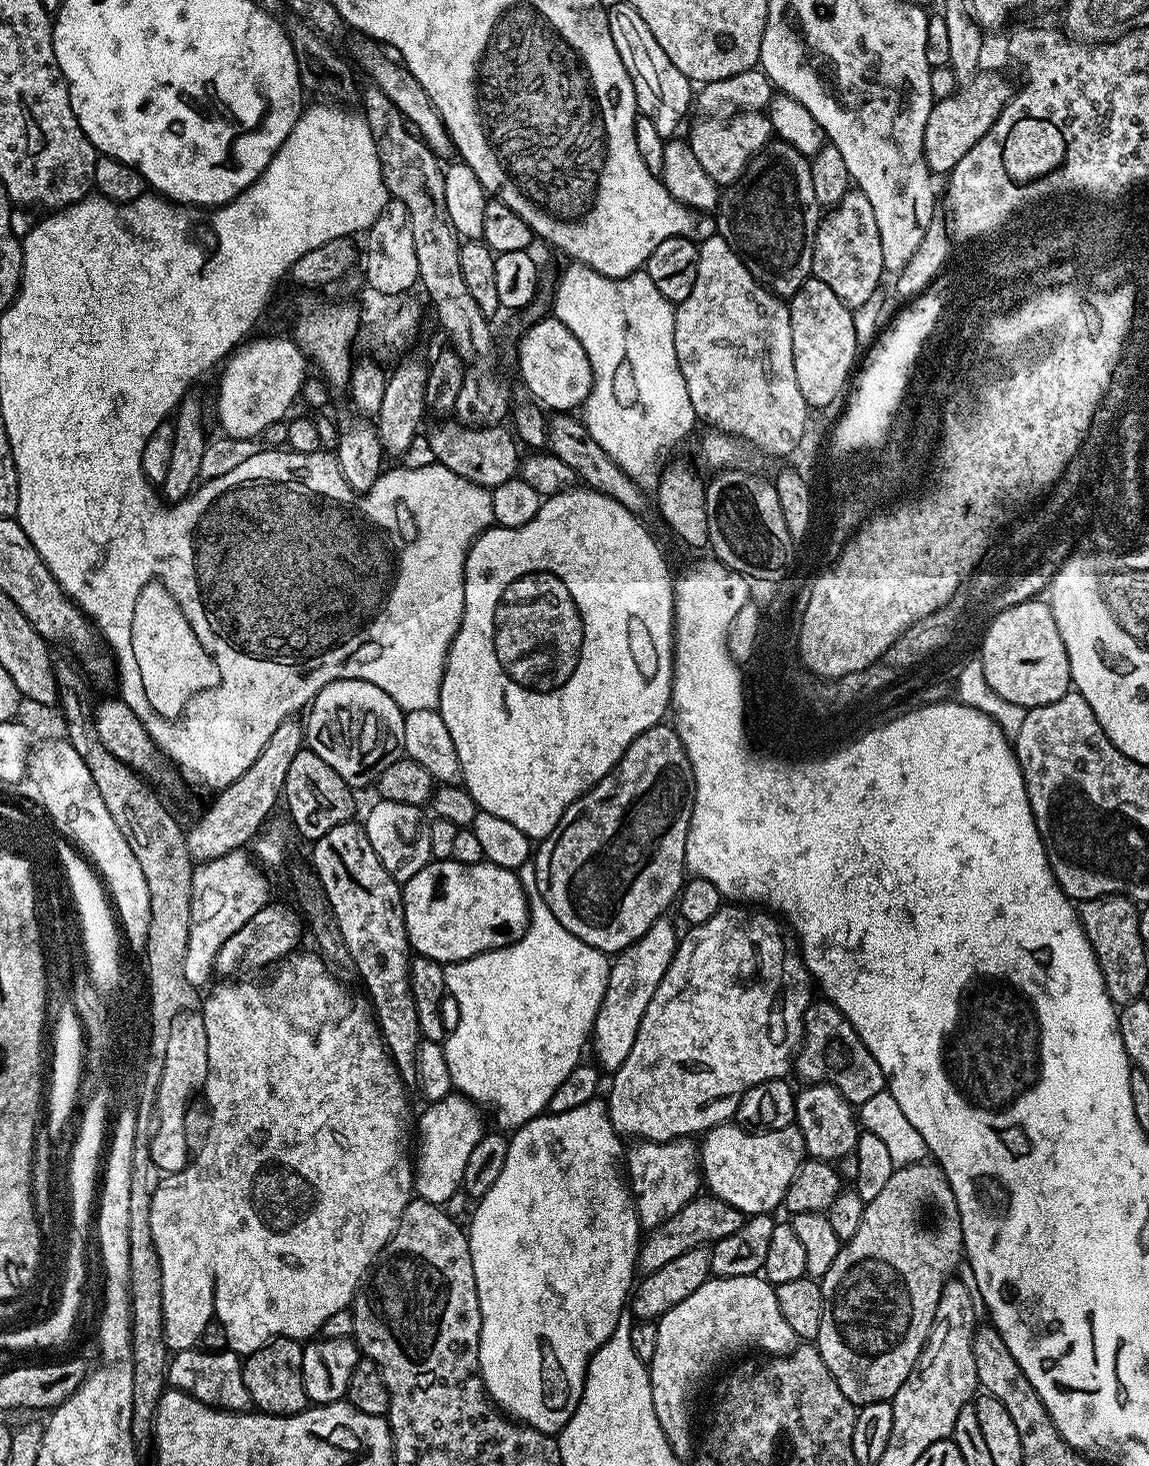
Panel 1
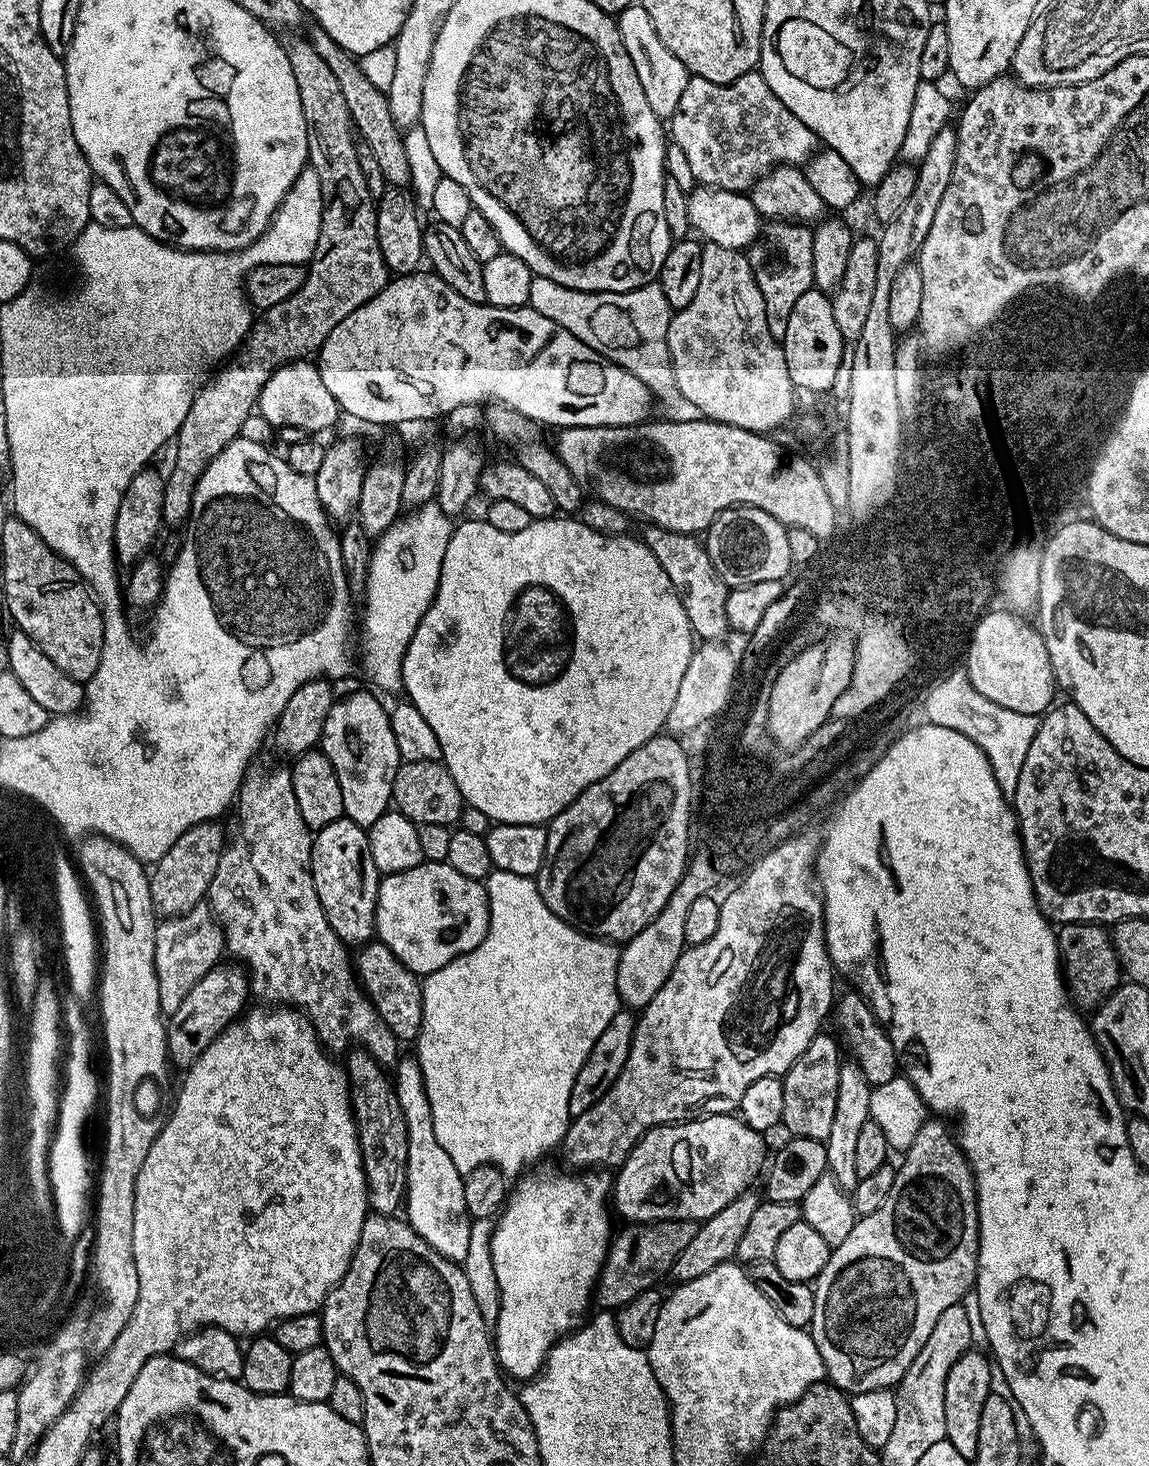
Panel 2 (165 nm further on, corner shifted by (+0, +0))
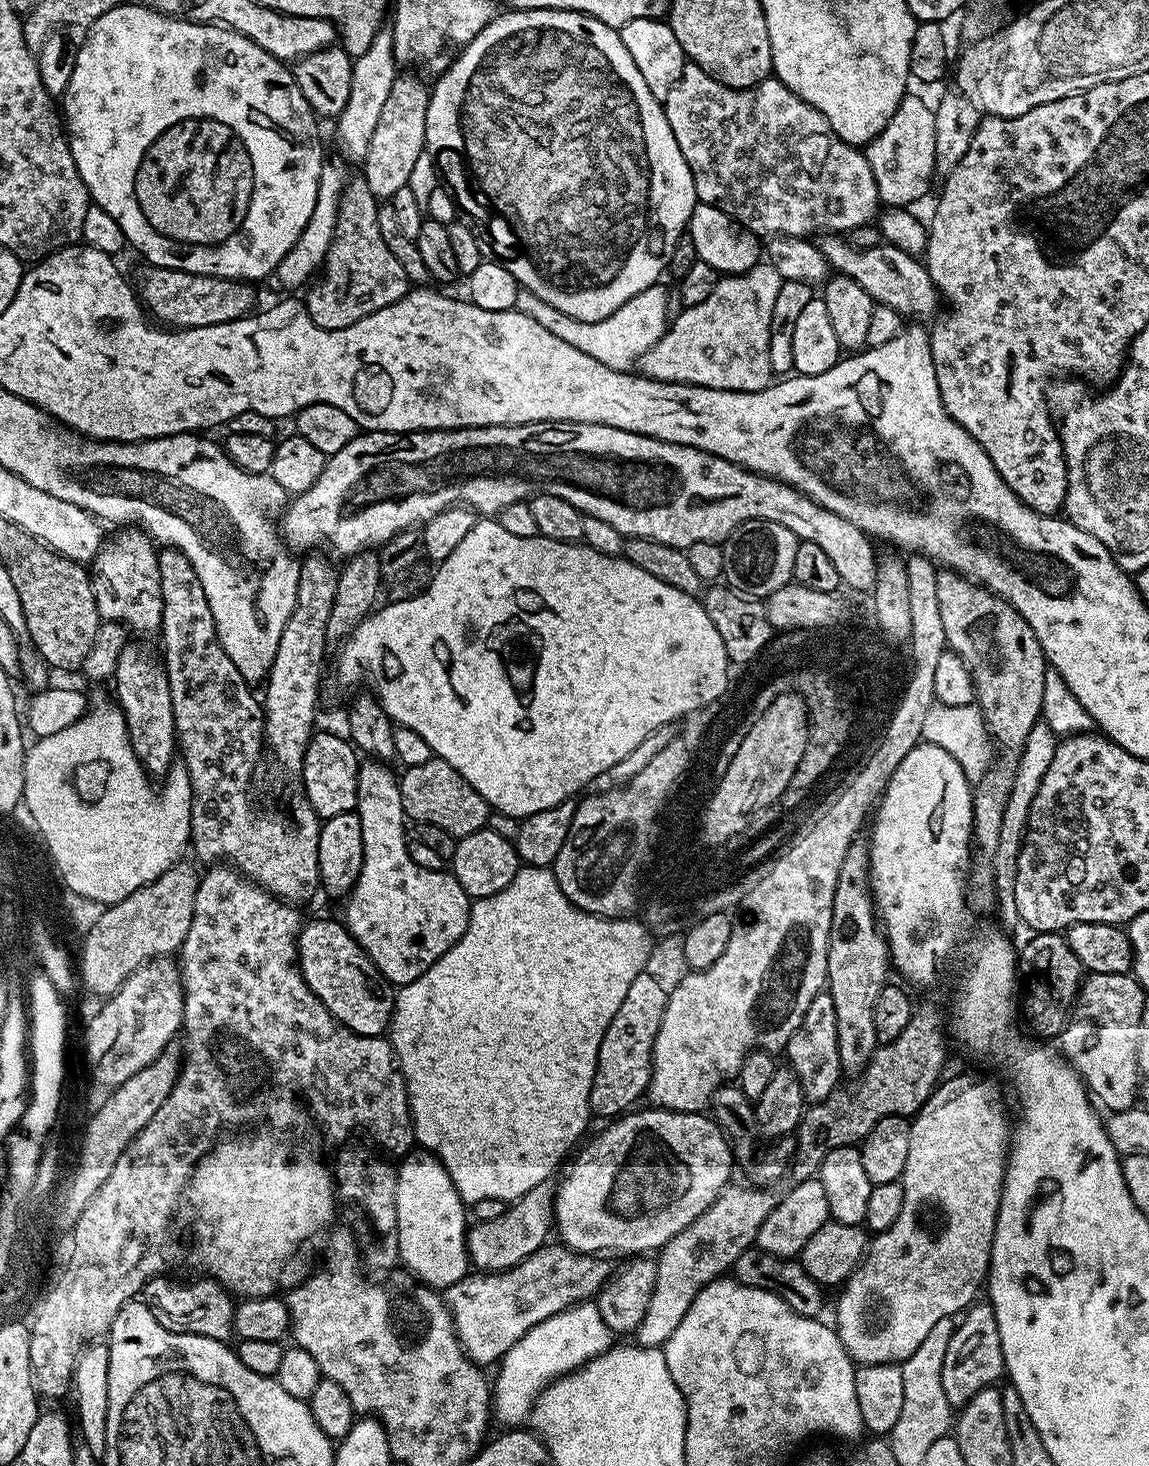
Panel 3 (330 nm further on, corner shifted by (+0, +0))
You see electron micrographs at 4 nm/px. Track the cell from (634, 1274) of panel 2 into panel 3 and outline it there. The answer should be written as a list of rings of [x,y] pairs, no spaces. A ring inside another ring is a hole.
[[[549,1242],[513,1268],[469,1274],[443,1289],[464,1354],[478,1365],[495,1365],[531,1327],[574,1304],[591,1301],[614,1271],[604,1260],[600,1254],[573,1252],[563,1243]]]

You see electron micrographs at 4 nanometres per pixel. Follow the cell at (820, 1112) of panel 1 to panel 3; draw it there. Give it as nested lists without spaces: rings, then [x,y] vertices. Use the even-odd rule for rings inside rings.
[[[827,990],[819,992],[814,1002],[810,1002],[810,1007],[806,1010],[798,1030],[794,1030],[790,1038],[786,1055],[788,1055],[787,1067],[795,1072],[802,1086],[805,1101],[825,1100],[830,1093],[841,1087],[842,1071],[838,1056],[837,1015],[834,1014],[834,1001]]]

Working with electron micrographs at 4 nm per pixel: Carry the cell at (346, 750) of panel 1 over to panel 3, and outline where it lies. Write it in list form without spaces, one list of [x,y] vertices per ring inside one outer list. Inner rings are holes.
[[[376,758],[360,765],[355,814],[362,822],[364,861],[358,882],[346,897],[348,905],[344,908],[342,923],[348,933],[360,943],[362,950],[366,950],[366,954],[388,979],[388,983],[403,986],[414,982],[426,970],[430,970],[430,966],[434,966],[434,962],[438,962],[438,958],[442,958],[442,954],[446,954],[446,950],[450,950],[450,946],[454,946],[454,942],[462,938],[470,918],[472,900],[466,890],[462,890],[451,871],[431,872],[408,857],[410,840],[409,837],[404,837],[406,817],[402,806],[400,781],[397,773],[392,773],[388,768],[391,767],[387,763]]]

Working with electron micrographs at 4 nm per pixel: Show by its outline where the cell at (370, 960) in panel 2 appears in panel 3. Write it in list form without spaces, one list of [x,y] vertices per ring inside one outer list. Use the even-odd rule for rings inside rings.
[[[339,919],[312,920],[303,925],[300,936],[296,939],[296,951],[300,973],[304,976],[306,986],[326,1006],[326,1010],[334,1017],[336,1023],[345,1024],[351,1032],[359,1036],[384,1036],[392,1022],[392,1010],[396,1007],[396,992],[388,979],[374,966],[374,962],[362,950],[360,943],[353,938]]]

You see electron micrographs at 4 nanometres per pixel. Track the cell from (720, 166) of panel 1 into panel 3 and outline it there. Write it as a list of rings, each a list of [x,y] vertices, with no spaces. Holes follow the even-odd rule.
[[[840,234],[817,235],[814,243],[817,250],[839,275],[854,278],[854,282],[858,282],[858,286],[862,286],[862,290],[866,290],[866,294],[870,294],[876,304],[890,306],[904,318],[937,315],[936,287],[927,267],[917,257],[906,254],[887,242],[882,242],[873,248],[853,248],[851,243]]]

